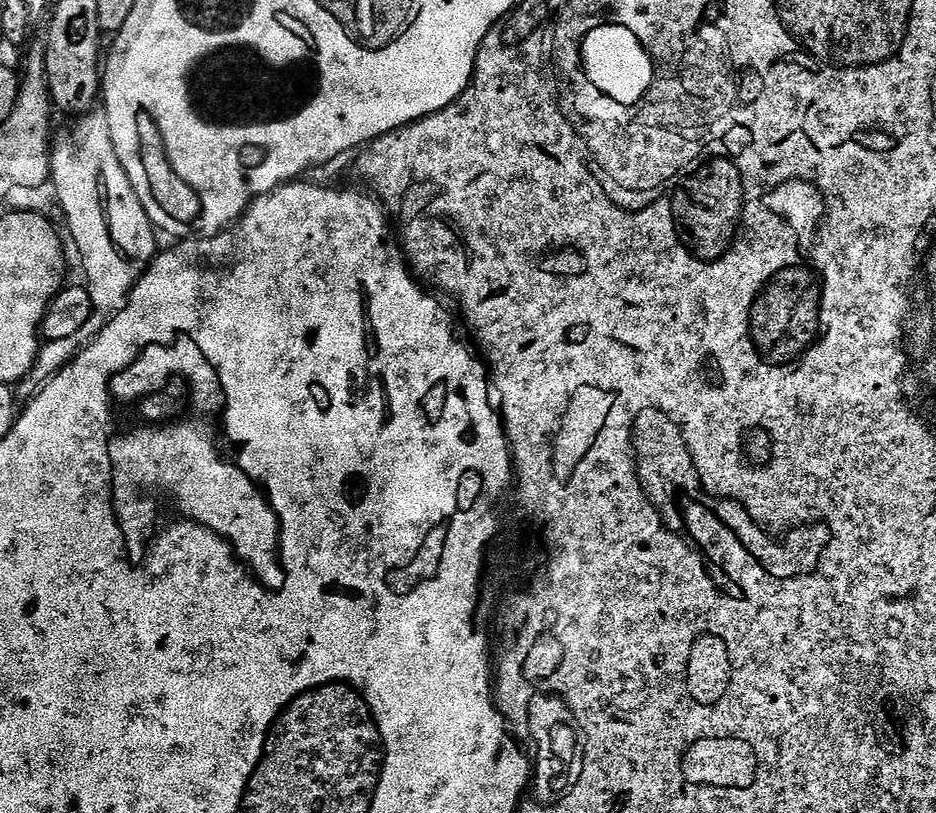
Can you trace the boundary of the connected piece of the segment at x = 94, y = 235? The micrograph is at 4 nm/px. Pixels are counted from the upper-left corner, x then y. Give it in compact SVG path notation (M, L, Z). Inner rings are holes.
M93 110L79 117L73 124L76 125L73 126L72 133L57 131L51 141L50 181L57 187L58 208L59 211L64 211L64 216L68 219L68 232L72 235L77 250L84 255L84 272L89 280L87 283L93 289L109 288L124 298L136 287L141 276L156 259L158 232L146 214L138 194L133 190L126 170L122 170L122 162L118 162L107 116L103 111Z

